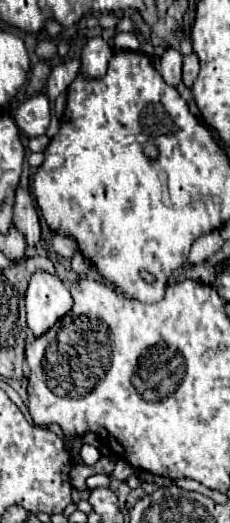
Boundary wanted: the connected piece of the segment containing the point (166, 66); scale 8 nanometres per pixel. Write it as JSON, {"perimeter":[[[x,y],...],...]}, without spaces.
{"perimeter":[[[167,48],[165,54],[159,58],[159,74],[169,86],[177,86],[181,82],[183,70],[183,56],[175,48]]]}

